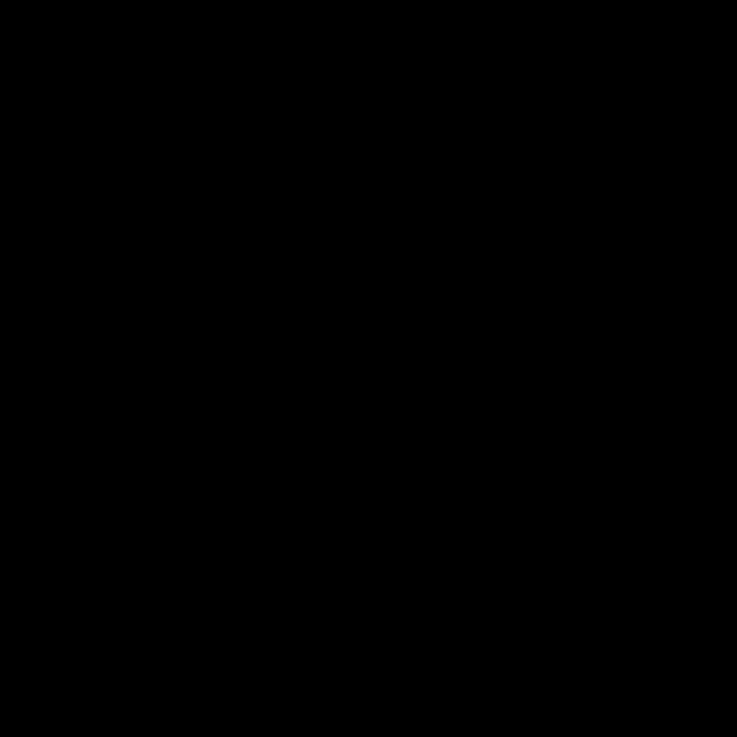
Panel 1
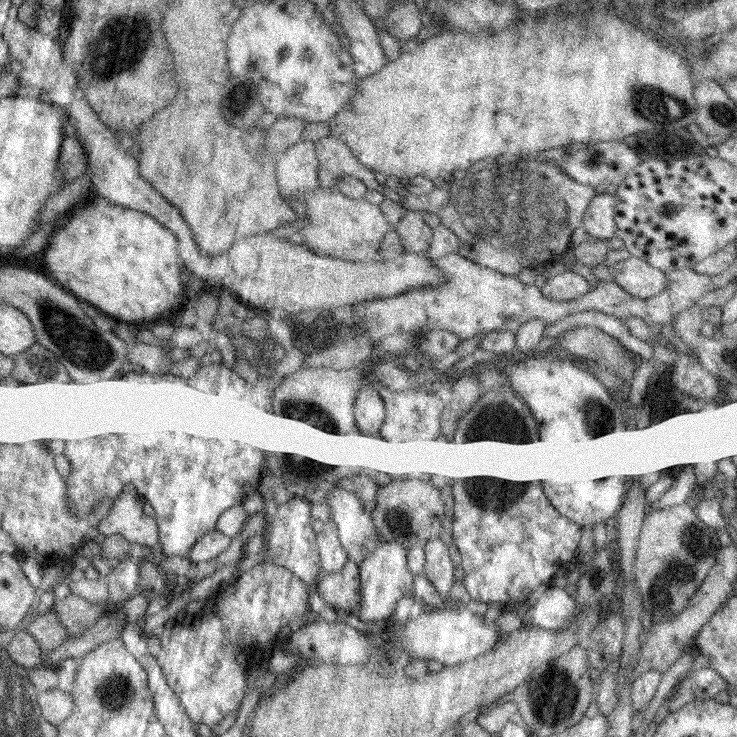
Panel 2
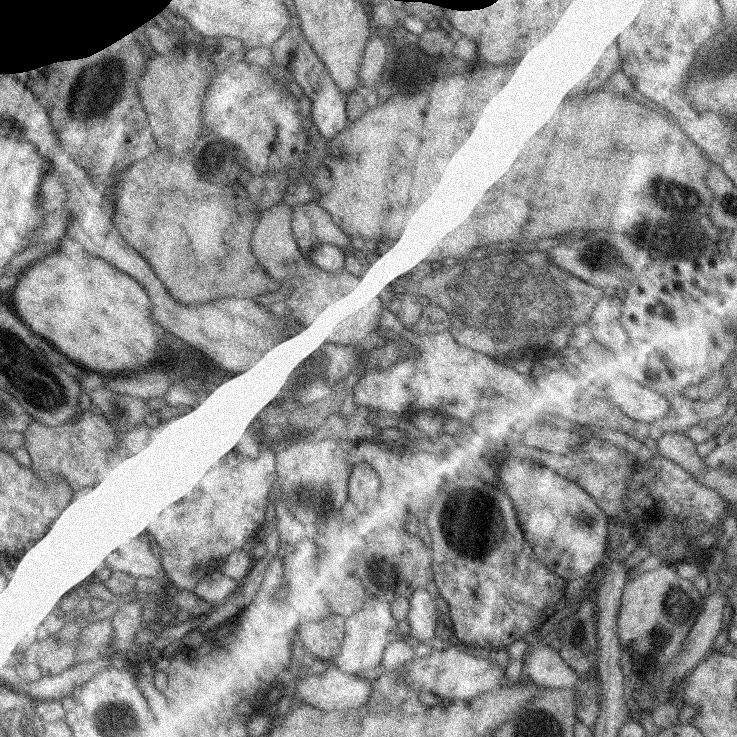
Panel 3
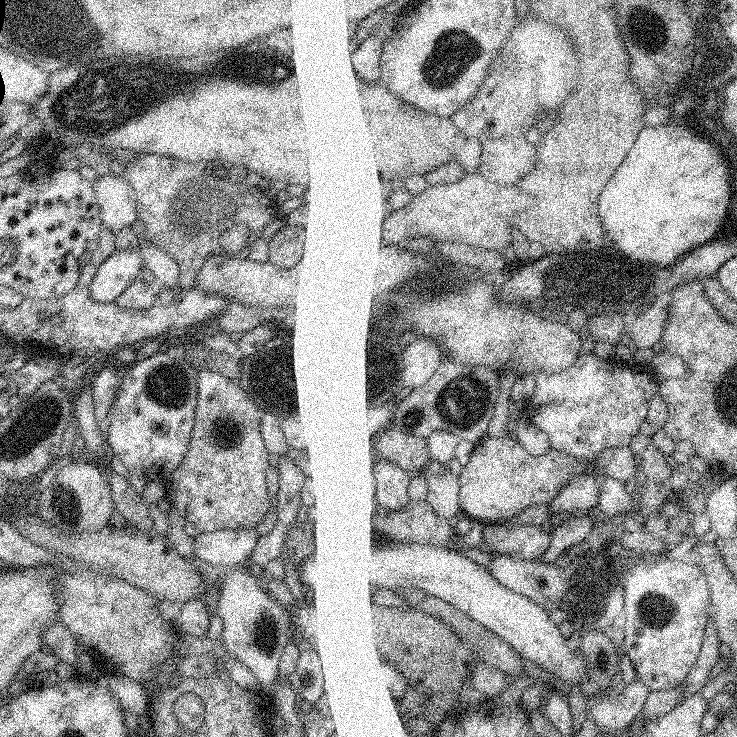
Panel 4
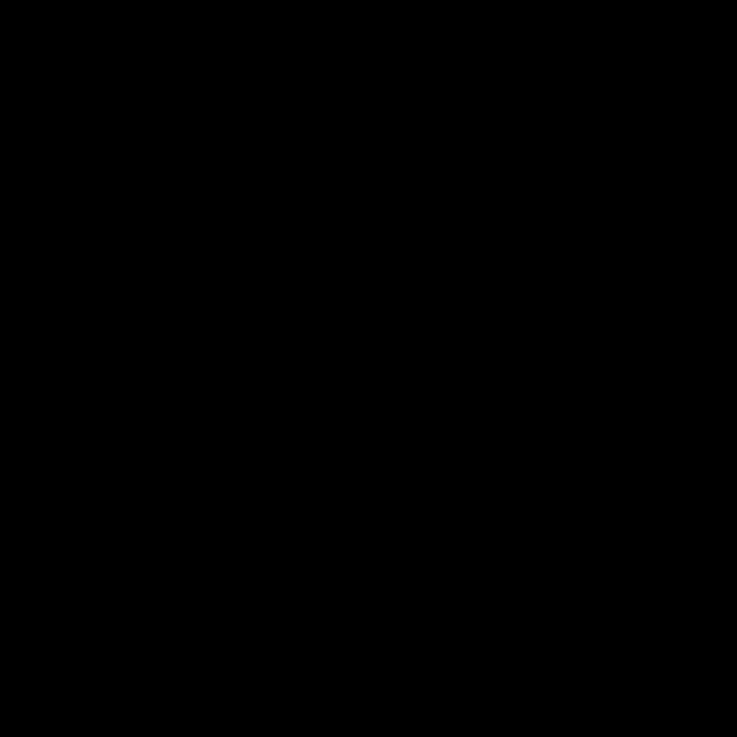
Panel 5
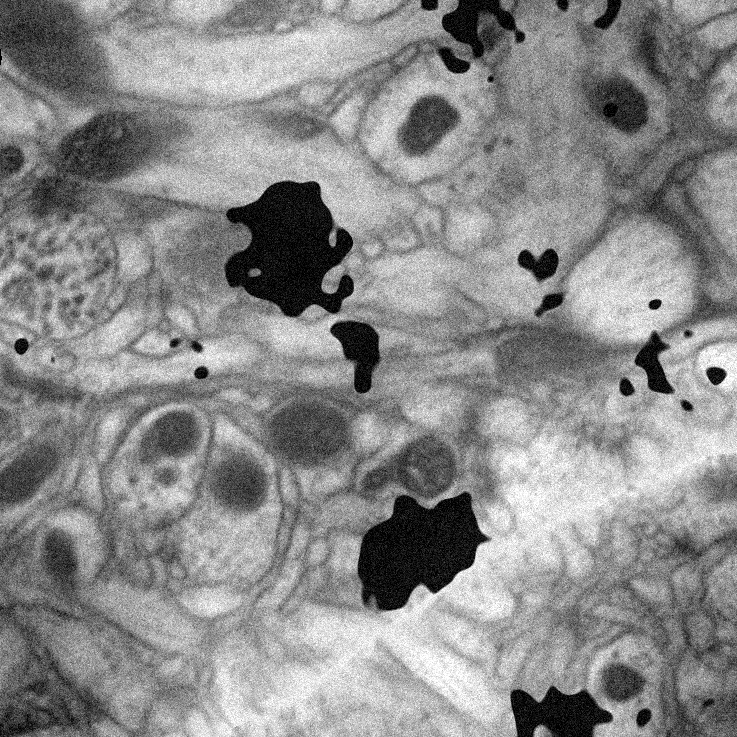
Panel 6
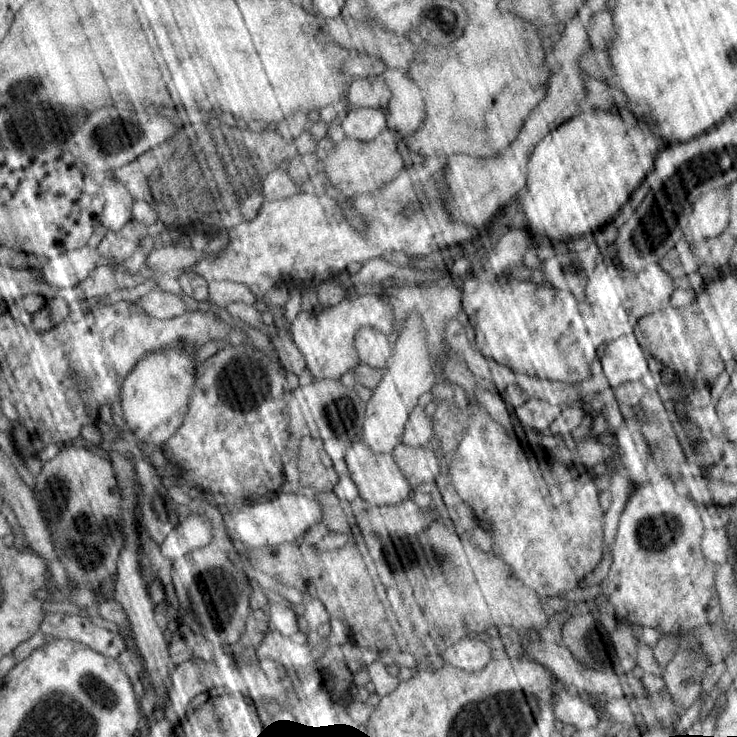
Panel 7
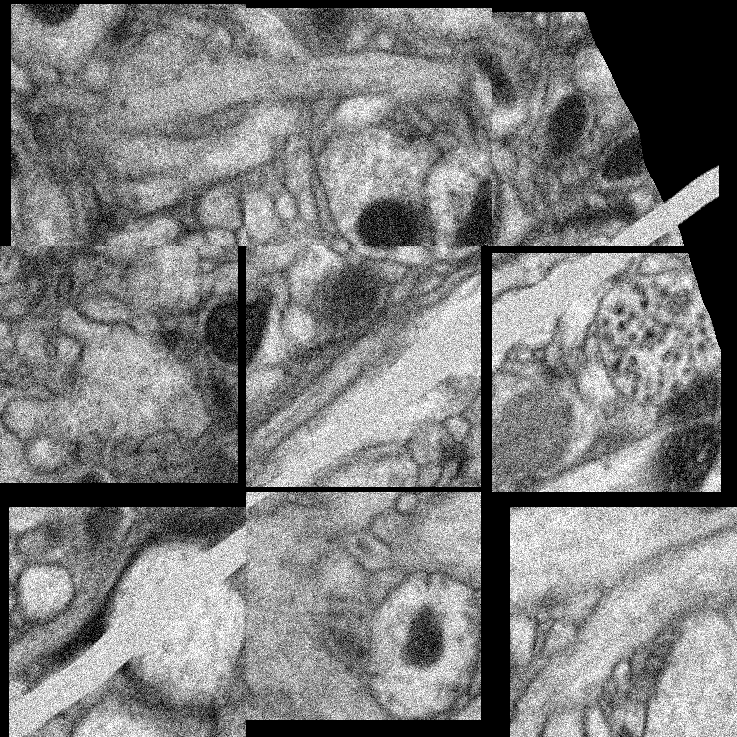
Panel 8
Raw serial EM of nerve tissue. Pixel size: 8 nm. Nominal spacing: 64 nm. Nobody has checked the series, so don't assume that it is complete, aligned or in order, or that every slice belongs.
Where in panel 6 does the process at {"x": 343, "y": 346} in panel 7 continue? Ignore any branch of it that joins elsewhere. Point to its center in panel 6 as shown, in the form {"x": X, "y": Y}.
{"x": 315, "y": 482}

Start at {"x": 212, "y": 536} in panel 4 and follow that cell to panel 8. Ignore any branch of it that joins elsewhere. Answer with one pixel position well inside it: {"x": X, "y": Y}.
{"x": 364, "y": 109}

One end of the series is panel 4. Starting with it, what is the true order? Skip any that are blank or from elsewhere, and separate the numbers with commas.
4, 6, 8, 2, 3, 7

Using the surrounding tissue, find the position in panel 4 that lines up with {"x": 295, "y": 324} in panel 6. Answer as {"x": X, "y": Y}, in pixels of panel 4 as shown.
{"x": 274, "y": 269}

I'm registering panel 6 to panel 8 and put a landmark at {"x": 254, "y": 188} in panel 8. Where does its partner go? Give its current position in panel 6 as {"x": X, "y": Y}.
{"x": 332, "y": 585}

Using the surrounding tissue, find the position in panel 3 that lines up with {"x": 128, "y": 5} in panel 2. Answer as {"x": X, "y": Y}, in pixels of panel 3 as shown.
{"x": 100, "y": 58}

